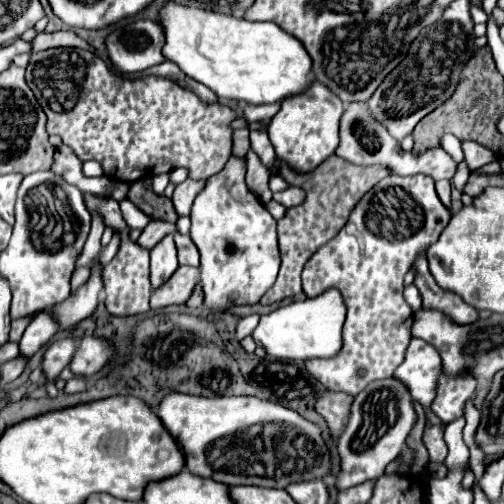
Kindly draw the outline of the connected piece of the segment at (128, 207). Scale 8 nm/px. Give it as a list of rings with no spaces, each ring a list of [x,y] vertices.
[[[124,199],[119,202],[119,205],[123,218],[129,228],[144,229],[146,224],[150,222],[150,218],[148,218],[144,212],[140,212],[140,210],[130,202],[130,200]]]

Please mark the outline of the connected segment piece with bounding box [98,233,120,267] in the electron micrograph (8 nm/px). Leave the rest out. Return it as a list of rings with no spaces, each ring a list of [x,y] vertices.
[[[114,233],[110,243],[102,249],[102,253],[98,256],[98,263],[100,266],[104,267],[113,259],[118,252],[119,245],[120,235],[118,233]]]

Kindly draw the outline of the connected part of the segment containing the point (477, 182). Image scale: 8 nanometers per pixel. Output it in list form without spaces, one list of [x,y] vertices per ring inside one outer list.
[[[470,176],[464,192],[470,196],[478,196],[478,194],[482,194],[484,188],[500,186],[500,184],[502,184],[502,180],[498,176]]]

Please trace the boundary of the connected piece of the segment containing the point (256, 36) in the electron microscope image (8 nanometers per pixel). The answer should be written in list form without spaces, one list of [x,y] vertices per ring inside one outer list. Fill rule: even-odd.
[[[168,2],[160,14],[160,24],[166,34],[166,60],[176,62],[182,72],[208,86],[222,100],[274,104],[306,92],[316,80],[304,44],[272,22],[248,22]]]

